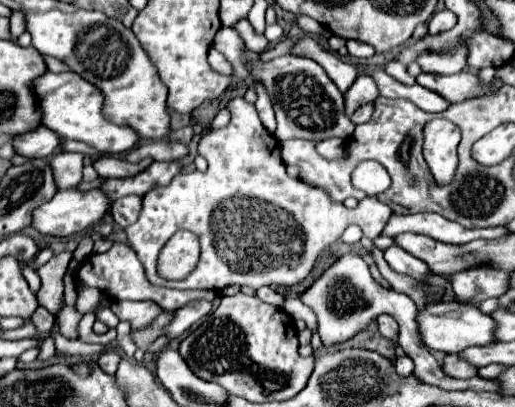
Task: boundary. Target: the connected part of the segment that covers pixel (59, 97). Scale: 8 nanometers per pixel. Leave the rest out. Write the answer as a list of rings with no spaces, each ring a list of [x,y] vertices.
[[[46,71],[44,75],[40,75],[40,79],[34,79],[34,91],[36,91],[38,107],[42,113],[42,125],[52,129],[60,137],[82,141],[104,155],[126,153],[136,145],[138,135],[130,127],[118,127],[100,115],[102,93],[98,87],[90,85],[80,75],[72,71],[66,71],[66,73]]]

